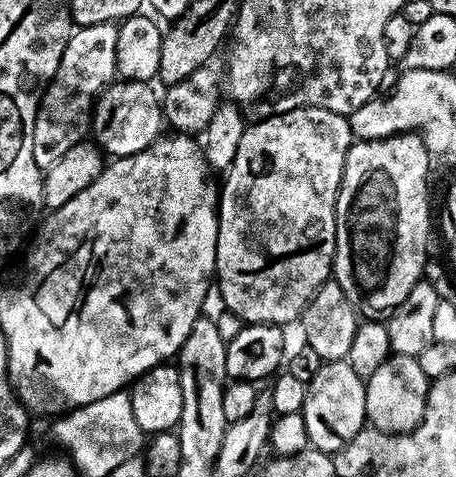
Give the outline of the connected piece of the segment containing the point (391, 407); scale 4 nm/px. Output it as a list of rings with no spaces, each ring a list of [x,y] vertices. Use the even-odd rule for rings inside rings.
[[[389,355],[387,362],[383,362],[383,366],[379,366],[379,370],[365,380],[365,419],[368,427],[378,428],[387,434],[399,434],[419,426],[427,406],[430,383],[427,374],[423,374],[423,369],[419,367],[417,357]]]

